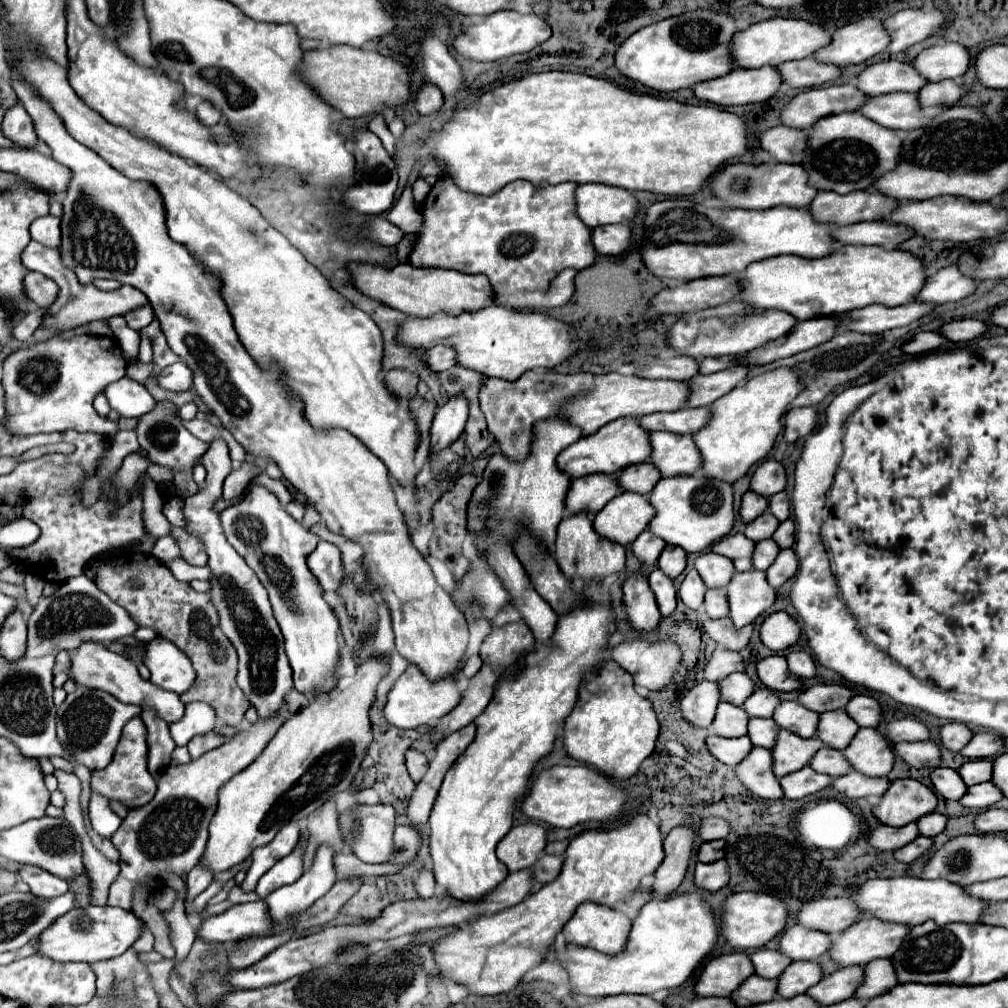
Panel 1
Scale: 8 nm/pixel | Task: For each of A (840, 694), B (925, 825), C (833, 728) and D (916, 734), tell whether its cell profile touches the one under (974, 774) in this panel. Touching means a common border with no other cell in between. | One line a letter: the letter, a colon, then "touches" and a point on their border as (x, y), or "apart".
A: apart
B: apart
C: apart
D: apart

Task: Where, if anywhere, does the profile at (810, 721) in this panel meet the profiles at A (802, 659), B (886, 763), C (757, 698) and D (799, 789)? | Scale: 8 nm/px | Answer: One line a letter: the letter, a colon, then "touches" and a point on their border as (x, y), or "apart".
A: apart
B: apart
C: touches (775, 709)
D: apart

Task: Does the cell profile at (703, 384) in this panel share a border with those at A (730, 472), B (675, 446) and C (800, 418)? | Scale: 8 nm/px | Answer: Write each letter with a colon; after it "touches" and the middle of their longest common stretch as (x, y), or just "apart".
A: touches (729, 391)
B: apart
C: apart

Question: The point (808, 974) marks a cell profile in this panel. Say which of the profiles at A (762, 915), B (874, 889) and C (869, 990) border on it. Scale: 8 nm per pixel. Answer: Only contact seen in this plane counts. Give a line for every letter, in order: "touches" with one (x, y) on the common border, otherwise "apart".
A: apart
B: apart
C: apart

